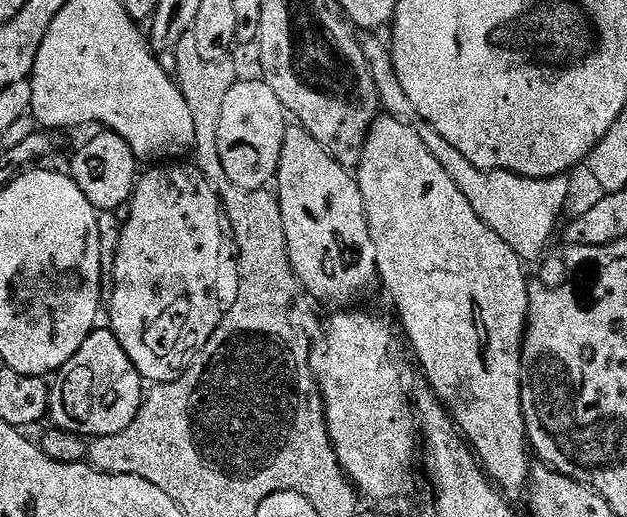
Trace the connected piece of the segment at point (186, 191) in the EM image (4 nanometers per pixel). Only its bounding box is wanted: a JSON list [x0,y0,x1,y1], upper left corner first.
[106,165,238,384]

